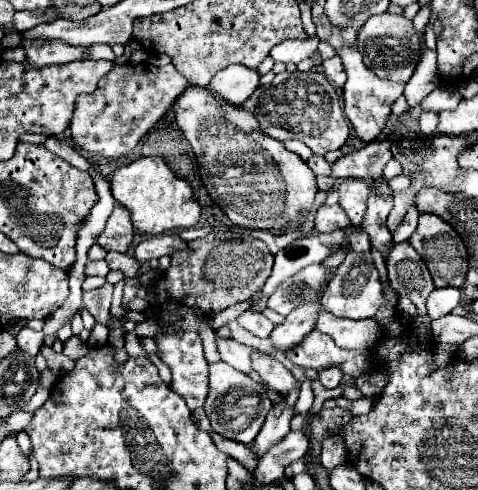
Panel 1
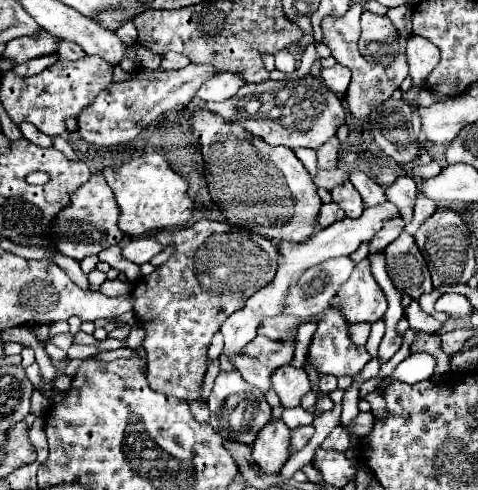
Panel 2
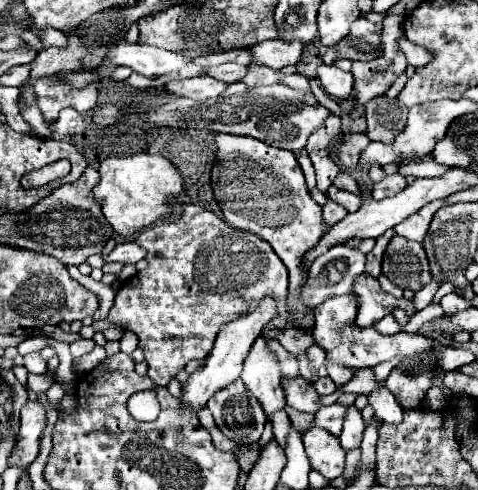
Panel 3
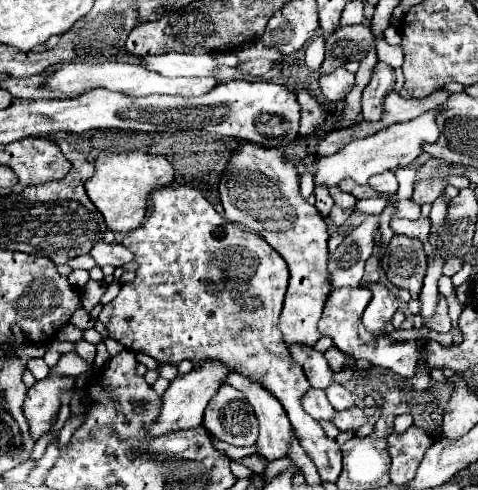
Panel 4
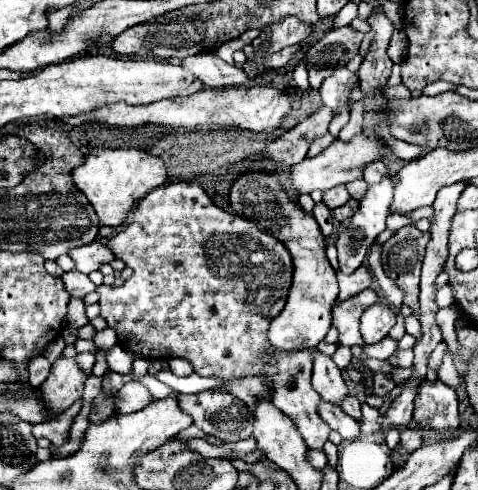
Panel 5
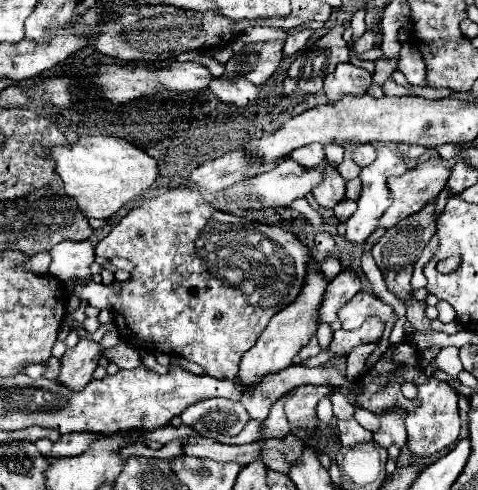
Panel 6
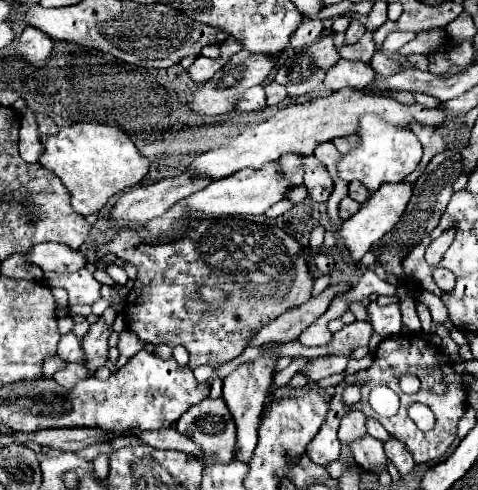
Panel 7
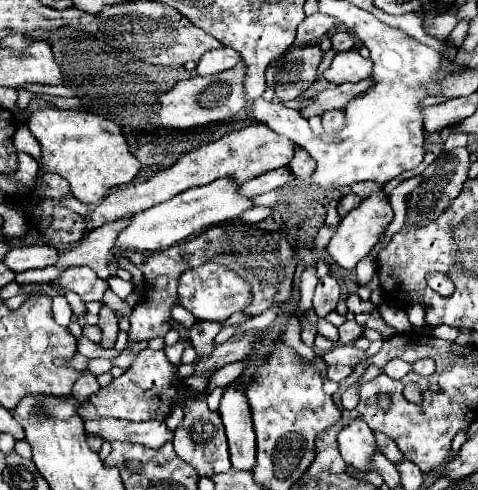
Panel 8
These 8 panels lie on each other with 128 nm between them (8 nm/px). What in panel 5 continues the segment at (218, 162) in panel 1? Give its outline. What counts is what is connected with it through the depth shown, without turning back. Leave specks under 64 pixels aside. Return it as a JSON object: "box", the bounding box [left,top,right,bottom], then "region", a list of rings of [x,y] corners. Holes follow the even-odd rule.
{"box":[228,170,338,350],"region":[[[250,170],[236,176],[230,186],[228,196],[230,208],[234,214],[256,220],[256,224],[272,232],[290,252],[294,272],[292,272],[292,286],[288,292],[288,300],[284,310],[272,320],[268,330],[268,340],[278,350],[308,350],[316,348],[320,340],[324,340],[326,332],[330,330],[330,314],[332,304],[338,298],[338,282],[336,270],[332,270],[326,258],[326,244],[320,232],[318,222],[312,214],[308,214],[298,202],[290,200],[288,192],[282,188],[282,182],[276,174],[264,174],[264,170]]]}

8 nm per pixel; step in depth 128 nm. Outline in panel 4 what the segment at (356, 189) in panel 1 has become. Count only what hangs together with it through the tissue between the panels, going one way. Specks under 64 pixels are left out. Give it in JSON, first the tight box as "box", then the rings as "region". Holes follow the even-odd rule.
{"box":[330,186,356,208],"region":[[[332,186],[330,188],[330,196],[332,196],[334,204],[340,206],[340,208],[354,208],[354,204],[356,204],[356,198],[352,198],[350,194],[342,192],[338,186]]]}

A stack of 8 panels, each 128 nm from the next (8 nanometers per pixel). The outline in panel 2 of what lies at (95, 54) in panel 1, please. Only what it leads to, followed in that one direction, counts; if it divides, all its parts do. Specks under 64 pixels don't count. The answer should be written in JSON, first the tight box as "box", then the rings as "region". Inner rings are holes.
{"box":[58,42,86,60],"region":[[[60,42],[60,50],[58,50],[58,56],[60,56],[60,60],[80,60],[80,58],[84,58],[86,54],[84,54],[84,50],[78,46],[78,44],[74,44],[74,42]]]}

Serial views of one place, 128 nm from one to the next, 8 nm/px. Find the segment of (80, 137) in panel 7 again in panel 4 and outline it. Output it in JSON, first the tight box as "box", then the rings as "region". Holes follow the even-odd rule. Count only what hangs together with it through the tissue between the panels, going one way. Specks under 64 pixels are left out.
{"box":[86,152,174,234],"region":[[[144,152],[100,154],[94,166],[96,166],[96,172],[86,182],[88,198],[102,212],[106,226],[120,234],[128,234],[134,228],[138,228],[144,222],[150,194],[174,182],[174,168],[164,156],[154,156]]]}

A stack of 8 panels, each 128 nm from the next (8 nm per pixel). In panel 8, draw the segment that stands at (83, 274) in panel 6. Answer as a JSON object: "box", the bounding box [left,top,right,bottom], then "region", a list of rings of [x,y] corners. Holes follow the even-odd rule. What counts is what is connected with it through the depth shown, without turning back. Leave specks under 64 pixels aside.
{"box":[4,244,58,274],"region":[[[46,244],[12,248],[4,258],[4,264],[8,268],[12,268],[16,274],[24,272],[24,270],[32,270],[32,268],[54,266],[56,262],[58,262],[58,250],[52,246],[46,246]]]}

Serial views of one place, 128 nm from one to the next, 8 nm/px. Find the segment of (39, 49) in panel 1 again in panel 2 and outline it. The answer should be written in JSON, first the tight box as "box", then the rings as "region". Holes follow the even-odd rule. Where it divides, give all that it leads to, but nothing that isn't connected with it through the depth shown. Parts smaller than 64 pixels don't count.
{"box":[14,54,58,76],"region":[[[48,54],[48,56],[40,56],[36,60],[28,60],[24,64],[16,64],[14,66],[14,72],[18,76],[34,76],[34,74],[40,74],[44,68],[52,66],[54,62],[58,60],[58,54]]]}

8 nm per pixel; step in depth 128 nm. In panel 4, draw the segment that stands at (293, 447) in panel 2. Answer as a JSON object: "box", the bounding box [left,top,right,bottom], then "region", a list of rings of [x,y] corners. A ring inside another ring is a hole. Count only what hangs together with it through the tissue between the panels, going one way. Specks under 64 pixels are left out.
{"box":[332,406,368,430],"region":[[[352,406],[348,410],[342,410],[342,412],[336,412],[332,424],[338,428],[338,430],[358,430],[368,418],[364,416],[364,410],[358,408],[358,406]]]}

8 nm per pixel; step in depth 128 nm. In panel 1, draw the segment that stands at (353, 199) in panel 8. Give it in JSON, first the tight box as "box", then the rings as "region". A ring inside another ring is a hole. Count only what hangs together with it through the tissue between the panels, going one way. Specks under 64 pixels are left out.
{"box":[316,206,350,232],"region":[[[322,206],[316,214],[316,232],[334,232],[338,228],[346,228],[350,224],[346,212],[336,206]]]}

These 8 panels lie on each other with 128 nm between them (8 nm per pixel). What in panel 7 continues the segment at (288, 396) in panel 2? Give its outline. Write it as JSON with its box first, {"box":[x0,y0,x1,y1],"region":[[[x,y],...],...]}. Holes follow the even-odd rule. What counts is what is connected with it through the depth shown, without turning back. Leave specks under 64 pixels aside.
{"box":[350,434,388,474],"region":[[[364,434],[362,438],[354,440],[350,444],[350,450],[352,450],[352,456],[354,460],[364,466],[368,472],[372,474],[380,474],[382,468],[386,468],[386,462],[388,458],[384,456],[384,448],[382,448],[382,442]]]}

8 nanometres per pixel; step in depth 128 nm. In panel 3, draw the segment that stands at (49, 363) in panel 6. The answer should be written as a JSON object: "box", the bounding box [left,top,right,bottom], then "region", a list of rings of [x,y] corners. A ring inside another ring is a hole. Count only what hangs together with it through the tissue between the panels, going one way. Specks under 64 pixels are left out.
{"box":[24,352,46,374],"region":[[[32,352],[24,356],[24,368],[32,374],[42,374],[46,370],[46,362],[40,358],[38,352]]]}

